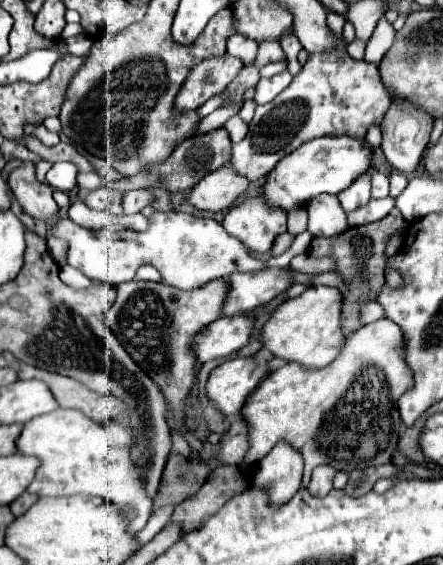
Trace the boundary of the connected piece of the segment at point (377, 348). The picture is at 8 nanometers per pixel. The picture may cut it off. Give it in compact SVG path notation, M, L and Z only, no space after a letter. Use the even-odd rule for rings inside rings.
M379 319L371 325L365 325L347 337L341 355L331 365L321 369L305 369L303 365L287 363L261 381L257 391L253 391L241 409L241 415L249 425L251 441L249 453L243 461L249 469L253 469L277 441L285 439L303 455L303 487L309 485L311 471L317 465L331 465L335 469L365 469L369 465L389 463L401 435L397 401L411 387L413 373L409 373L409 365L405 365L405 339L401 327L389 319Z

